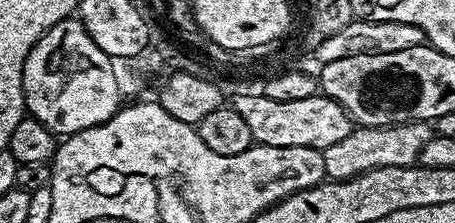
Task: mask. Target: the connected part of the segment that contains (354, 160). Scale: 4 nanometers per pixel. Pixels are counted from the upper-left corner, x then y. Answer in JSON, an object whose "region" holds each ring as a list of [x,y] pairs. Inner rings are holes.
{"region":[[[406,122],[395,126],[354,127],[345,139],[331,144],[323,150],[327,178],[343,181],[355,178],[365,171],[379,167],[407,167],[414,165],[420,156],[421,148],[435,136],[434,127],[427,122]]]}

